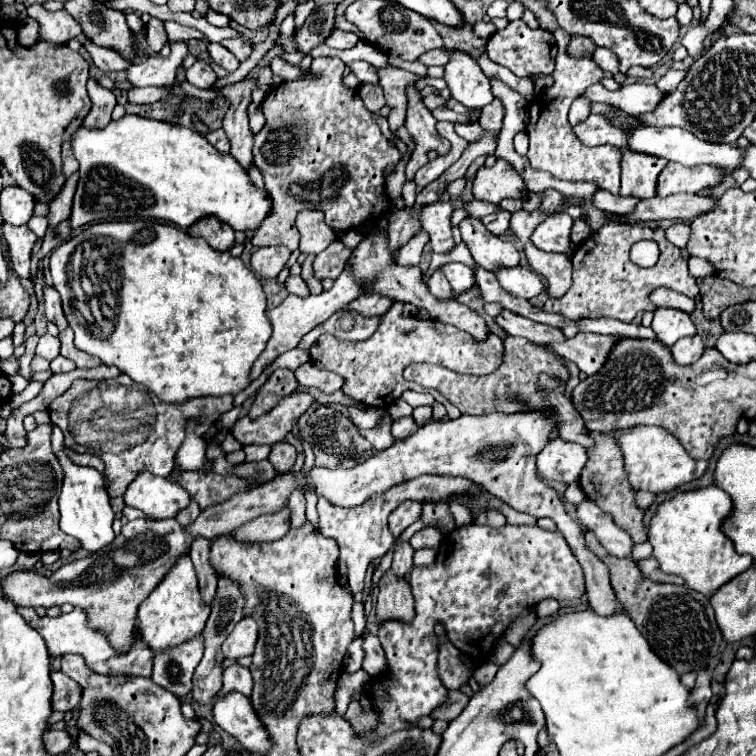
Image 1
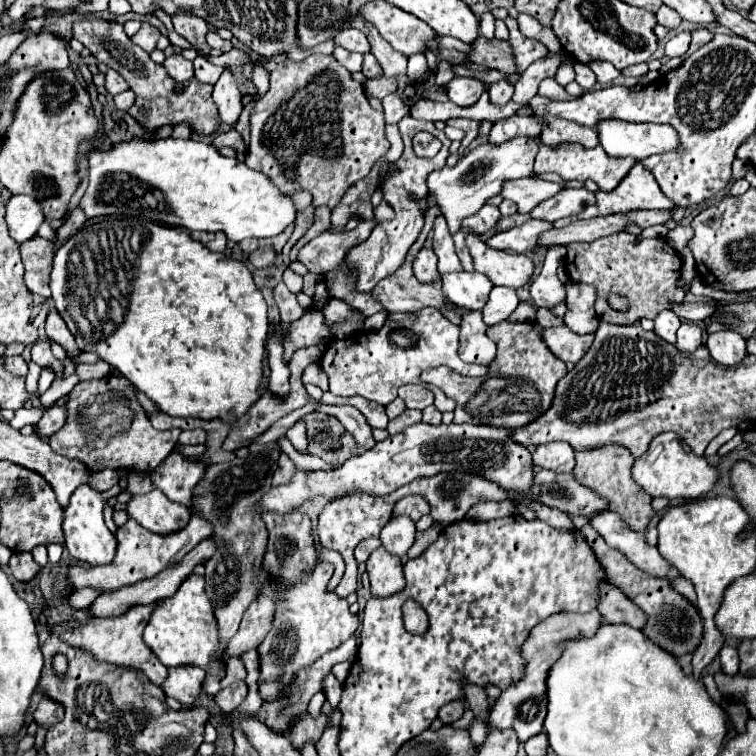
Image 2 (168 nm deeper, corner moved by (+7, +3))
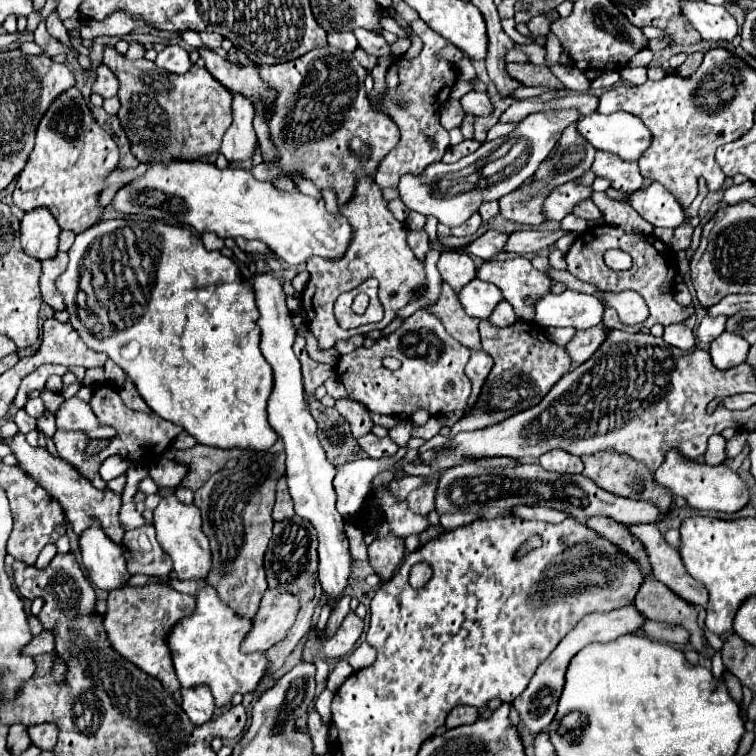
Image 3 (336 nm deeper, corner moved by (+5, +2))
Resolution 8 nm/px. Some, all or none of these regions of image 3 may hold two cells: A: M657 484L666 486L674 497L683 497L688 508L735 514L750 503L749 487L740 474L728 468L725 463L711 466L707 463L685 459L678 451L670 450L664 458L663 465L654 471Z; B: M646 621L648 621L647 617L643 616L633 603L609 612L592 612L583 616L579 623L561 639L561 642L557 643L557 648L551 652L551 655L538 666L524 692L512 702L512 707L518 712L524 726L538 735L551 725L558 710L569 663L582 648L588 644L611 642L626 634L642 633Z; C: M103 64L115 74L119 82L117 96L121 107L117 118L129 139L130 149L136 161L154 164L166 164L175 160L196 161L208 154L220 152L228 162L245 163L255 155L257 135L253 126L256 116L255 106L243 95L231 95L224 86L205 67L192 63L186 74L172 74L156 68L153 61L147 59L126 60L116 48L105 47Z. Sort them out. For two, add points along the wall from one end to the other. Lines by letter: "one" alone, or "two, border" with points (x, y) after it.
A: one
B: one
C: two, border (233, 95), (231, 98), (232, 121), (222, 135), (219, 151)

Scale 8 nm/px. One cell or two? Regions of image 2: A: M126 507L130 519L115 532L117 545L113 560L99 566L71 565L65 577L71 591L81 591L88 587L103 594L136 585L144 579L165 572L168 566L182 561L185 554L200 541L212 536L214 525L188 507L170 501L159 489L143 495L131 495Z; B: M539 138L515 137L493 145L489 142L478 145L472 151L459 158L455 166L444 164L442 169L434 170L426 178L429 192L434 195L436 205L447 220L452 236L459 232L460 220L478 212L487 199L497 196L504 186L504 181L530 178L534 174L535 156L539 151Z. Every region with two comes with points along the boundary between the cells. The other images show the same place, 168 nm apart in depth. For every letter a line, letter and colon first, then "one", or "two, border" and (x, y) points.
A: two, border (192, 512), (184, 527), (167, 535), (160, 535), (151, 531), (133, 518), (130, 518)
B: one

